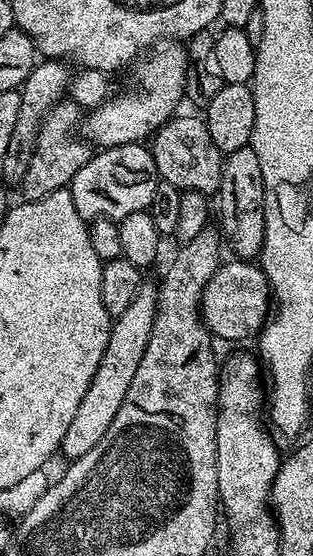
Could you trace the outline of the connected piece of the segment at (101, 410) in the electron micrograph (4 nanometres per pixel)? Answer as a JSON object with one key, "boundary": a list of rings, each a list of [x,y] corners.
{"boundary":[[[146,281],[136,297],[132,297],[132,305],[128,305],[128,309],[111,322],[108,345],[104,345],[104,357],[100,357],[96,377],[92,377],[92,385],[88,385],[88,393],[84,393],[84,401],[80,401],[80,409],[76,409],[76,417],[72,417],[72,422],[68,424],[68,433],[64,433],[60,451],[63,456],[67,455],[67,460],[84,457],[84,453],[92,450],[100,437],[108,433],[108,425],[112,425],[120,405],[124,405],[124,397],[132,385],[132,377],[136,377],[136,368],[144,357],[144,349],[148,349],[148,337],[152,337],[157,308],[158,287]]]}

